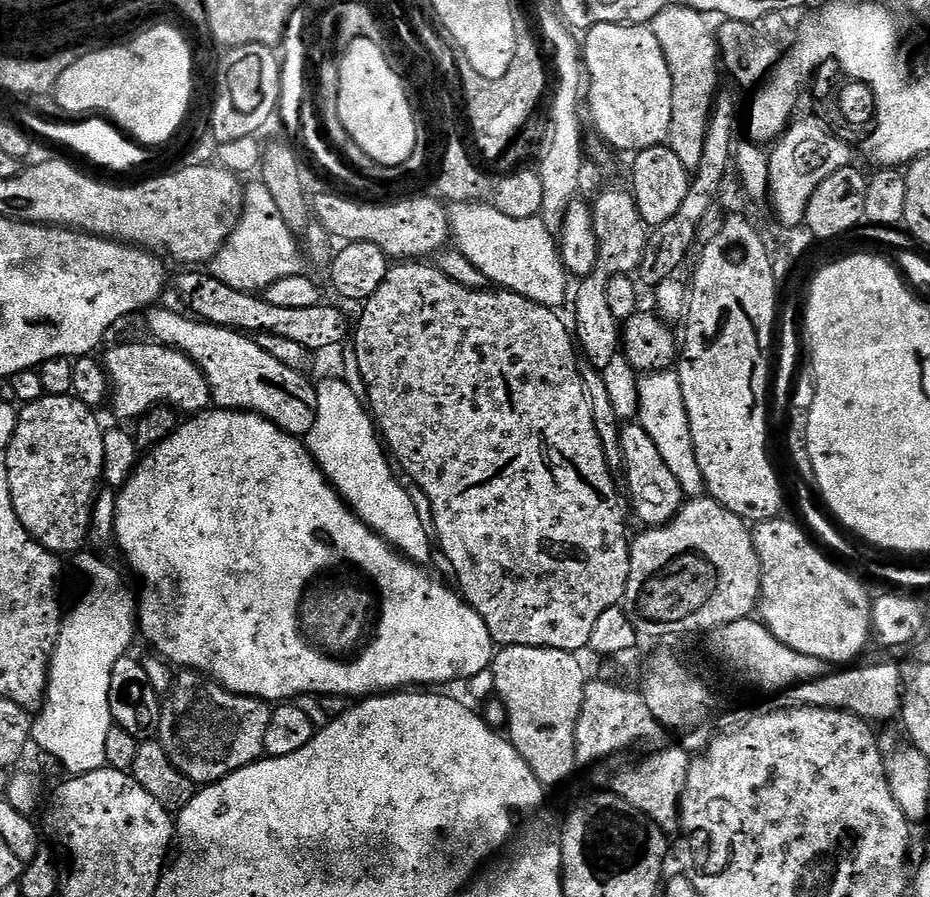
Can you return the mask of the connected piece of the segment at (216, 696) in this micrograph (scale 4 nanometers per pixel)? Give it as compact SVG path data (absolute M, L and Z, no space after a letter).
M184 670L175 677L171 695L163 701L158 739L166 754L170 754L170 762L174 762L174 766L178 766L178 770L182 770L182 774L186 774L193 784L217 784L222 778L255 764L264 756L266 726L270 726L271 713L272 708L265 701L255 700L252 696L239 696L201 673Z

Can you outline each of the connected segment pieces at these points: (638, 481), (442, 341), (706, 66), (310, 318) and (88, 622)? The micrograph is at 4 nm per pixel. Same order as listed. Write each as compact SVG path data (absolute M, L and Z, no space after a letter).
M628 422L621 427L622 454L625 456L623 483L628 484L626 496L632 499L632 508L644 526L668 524L676 517L676 511L682 507L686 499L682 486L678 486L678 478L670 471L670 466L662 459L654 438L646 434L639 422Z
M396 262L396 263L393 263L393 264L392 264L392 265L391 265L391 267L389 267L389 270L388 270L388 273L387 273L387 274L386 274L386 282L382 282L382 286L378 286L378 290L377 290L377 291L376 291L376 292L375 292L375 293L374 293L374 294L373 294L373 295L372 295L372 297L371 297L371 298L370 298L370 299L368 299L368 300L365 300L365 301L363 301L363 304L362 304L362 307L361 307L361 308L364 308L364 309L362 309L362 310L361 310L361 312L360 312L360 321L358 321L358 322L357 322L357 324L356 324L356 321L355 321L355 324L354 324L354 340L355 340L355 336L356 336L356 362L355 362L355 358L354 358L354 368L355 368L355 371L356 371L356 368L357 368L357 370L358 370L358 371L360 371L360 376L361 376L361 378L362 378L362 379L364 379L364 388L365 388L365 390L366 390L366 391L368 391L368 400L367 400L367 396L366 396L366 404L367 404L367 407L368 407L368 408L369 408L369 409L370 409L370 415L371 415L371 417L372 417L372 419L373 419L373 421L374 421L374 423L375 423L375 425L376 425L376 427L377 427L377 429L378 429L378 432L379 432L379 435L380 435L380 436L381 436L381 437L382 437L382 440L383 440L383 443L384 443L384 444L385 444L385 445L386 445L386 448L387 448L387 451L388 451L388 452L389 452L389 453L391 453L391 455L392 455L392 456L393 456L393 457L394 457L394 460L395 460L395 456L394 456L394 455L396 455L396 460L397 460L397 461L396 461L396 460L395 460L395 463L396 463L396 464L397 464L397 465L398 465L398 468L399 468L399 464L398 464L398 463L400 463L400 468L401 468L401 469L400 469L400 468L399 468L399 471L400 471L400 472L401 472L401 473L403 473L403 472L402 472L402 471L404 471L404 472L405 472L405 474L406 474L406 475L408 475L408 476L409 476L409 478L410 478L410 479L412 479L412 480L413 480L413 482L414 482L414 483L416 483L416 484L417 484L417 486L418 486L418 487L420 487L420 492L421 492L421 494L422 494L422 495L424 495L424 496L425 496L425 498L426 498L426 499L428 499L428 504L429 504L429 506L430 506L430 507L432 507L432 520L431 520L431 516L430 516L430 524L431 524L431 527L432 527L432 528L433 528L433 529L434 529L434 536L435 536L435 539L436 539L436 540L437 540L437 541L438 541L438 548L439 548L439 551L440 551L440 548L441 548L441 550L442 550L442 551L444 551L444 556L445 556L445 558L446 558L446 559L448 559L448 564L449 564L449 566L450 566L450 567L452 567L452 572L453 572L453 574L454 574L454 575L456 575L456 580L457 580L457 582L458 582L458 583L460 583L460 588L459 588L459 587L458 587L458 592L459 592L459 595L461 595L461 596L463 596L463 597L464 597L464 599L465 599L465 600L467 600L467 601L468 601L468 605L470 605L470 606L471 606L471 607L472 607L472 608L473 608L473 609L474 609L474 610L475 610L475 612L477 612L477 614L479 614L479 615L480 615L480 617L481 617L481 618L482 618L482 622L486 622L486 630L490 630L490 634L491 634L491 635L492 635L492 643L493 643L493 645L496 645L496 646L507 646L507 647L510 647L510 648L513 648L513 647L514 647L514 646L534 646L534 647L535 647L535 648L553 648L553 649L554 649L554 650L562 650L562 651L563 651L563 652L570 652L570 653L573 653L573 654L580 654L580 653L583 653L583 651L585 651L585 649L587 649L587 648L588 648L588 643L589 643L589 642L590 642L590 634L591 634L591 633L592 633L592 632L593 632L593 631L594 631L594 626L595 626L595 625L596 625L596 624L597 624L597 622L598 622L598 618L599 618L599 616L600 616L600 615L601 615L601 614L603 614L603 613L604 613L604 611L606 611L606 610L610 610L610 609L611 609L611 608L614 608L614 607L617 607L617 605L619 605L619 604L620 604L620 603L621 603L621 601L623 601L623 598L624 598L624 591L625 591L625 590L626 590L626 582L627 582L627 581L628 581L628 579L629 579L629 578L630 578L630 535L629 535L629 536L628 536L628 524L627 524L627 522L626 522L626 521L624 521L624 508L623 508L623 506L622 506L622 505L620 505L620 496L621 496L621 500L622 500L622 492L621 492L621 489L620 489L620 492L619 492L619 490L618 490L618 489L616 489L616 487L618 487L618 484L617 484L617 481L616 481L616 480L614 480L614 479L613 479L613 477L612 477L612 474L611 474L611 472L610 472L610 470L608 470L608 469L607 469L607 462L606 462L606 456L605 456L605 455L604 455L604 454L603 454L603 446L602 446L602 442L600 442L600 441L599 441L599 436L598 436L598 430L596 430L596 429L595 429L595 426L594 426L594 419L593 419L593 415L592 415L592 413L591 413L591 410L590 410L590 402L589 402L589 401L588 401L588 400L587 400L587 396L586 396L586 390L585 390L585 389L584 389L584 388L583 388L583 380L582 380L582 378L581 378L581 377L580 377L580 364L579 364L579 363L578 363L578 348L577 348L577 345L576 345L576 344L575 344L575 343L574 343L574 336L573 336L573 333L572 333L572 332L571 332L571 331L570 331L570 328L569 328L569 325L568 325L568 328L567 328L567 326L566 326L566 325L564 325L564 324L563 324L563 322L562 322L562 321L560 321L560 316L559 316L559 315L560 315L560 314L561 314L561 313L560 313L560 312L559 312L559 311L556 311L556 310L553 310L553 309L550 309L550 308L547 308L547 306L545 306L545 304L539 304L539 303L538 303L538 302L534 302L534 301L533 301L533 300L528 300L528 299L526 299L526 297L524 297L524 296L519 296L519 294L518 294L518 293L517 293L517 292L510 292L510 291L507 291L507 290L485 290L485 289L483 289L483 288L467 288L467 287L466 287L466 286L458 286L458 282L454 282L454 278L446 278L446 274L442 274L442 270L441 270L441 269L440 269L440 267L439 267L439 266L433 266L433 265L432 265L432 268L431 268L431 266L430 266L430 265L428 265L428 264L431 264L431 263L428 263L428 262Z
M674 6L662 10L650 22L654 38L658 38L658 46L662 46L662 54L666 58L666 66L670 70L670 130L666 147L674 150L674 155L686 166L689 174L698 170L702 159L702 150L706 147L706 130L712 117L712 110L716 107L718 89L716 86L722 76L722 61L717 40L717 29L711 24L709 17L698 10L690 10L682 6Z
M184 270L176 280L176 292L188 303L187 311L208 324L232 328L235 332L245 334L269 332L278 338L291 338L293 342L306 346L313 353L324 346L343 345L347 336L349 339L350 320L348 324L347 318L338 309L327 308L327 303L321 302L299 310L270 306L268 300L261 298L255 292L234 290L214 275L199 276L196 272L199 271Z
M81 550L75 553L76 568L82 575L88 579L88 589L84 592L84 600L80 600L76 604L76 609L69 611L64 617L64 627L60 629L60 637L56 643L56 648L52 651L52 663L48 665L48 692L44 696L44 702L39 709L38 715L35 717L32 725L32 740L45 752L48 756L53 756L58 763L64 768L69 768L69 773L79 774L81 772L93 772L106 765L106 734L110 734L112 729L112 715L110 714L110 674L114 670L114 662L118 662L118 658L122 658L129 651L128 648L132 644L132 639L137 639L138 636L138 600L130 589L124 585L124 580L120 577L120 572L112 564L107 564L100 556L95 556L89 550Z

